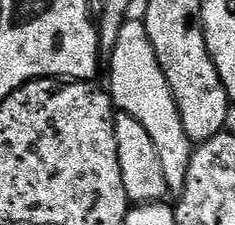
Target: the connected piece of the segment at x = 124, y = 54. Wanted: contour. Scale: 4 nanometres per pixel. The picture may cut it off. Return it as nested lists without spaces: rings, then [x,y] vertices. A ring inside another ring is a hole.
[[[131,17],[126,20],[120,37],[116,37],[116,49],[108,57],[110,63],[110,98],[114,100],[119,112],[131,115],[144,125],[145,132],[152,137],[152,142],[159,153],[161,168],[170,193],[180,193],[188,177],[188,165],[194,155],[195,144],[191,143],[188,133],[184,133],[184,121],[180,121],[180,109],[172,97],[172,89],[160,69],[156,49],[148,37],[148,29],[141,18]]]

